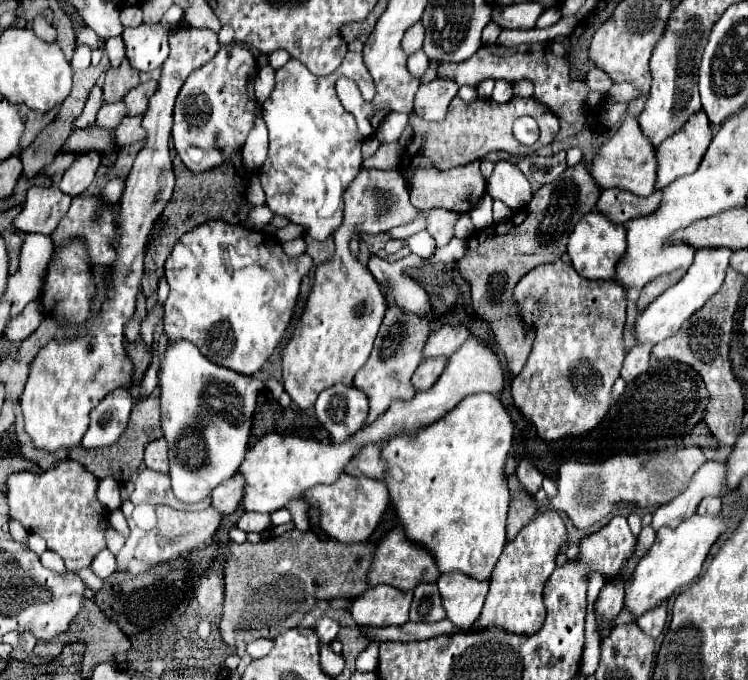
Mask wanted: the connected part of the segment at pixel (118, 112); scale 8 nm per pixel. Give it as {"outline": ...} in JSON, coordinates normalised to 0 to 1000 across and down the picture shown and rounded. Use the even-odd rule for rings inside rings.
{"outline":[[[155,149],[155,151],[142,151],[134,157],[131,163],[131,175],[128,184],[142,187],[142,190],[155,190],[155,184],[160,184],[160,178],[168,172],[168,154],[166,149]]]}

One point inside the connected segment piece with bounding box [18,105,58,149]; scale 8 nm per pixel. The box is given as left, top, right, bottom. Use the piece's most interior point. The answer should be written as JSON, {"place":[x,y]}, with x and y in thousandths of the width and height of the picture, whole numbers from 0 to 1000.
{"place":[45,179]}

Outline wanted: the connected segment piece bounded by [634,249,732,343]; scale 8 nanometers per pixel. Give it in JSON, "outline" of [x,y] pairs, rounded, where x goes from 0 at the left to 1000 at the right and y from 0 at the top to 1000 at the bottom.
{"outline":[[[933,366],[920,401],[904,419],[888,428],[877,443],[872,443],[861,457],[853,460],[848,472],[850,501],[853,504],[882,504],[890,496],[898,496],[912,481],[912,475],[963,425],[968,413],[968,401],[973,396],[976,375],[979,375],[976,366]]]}

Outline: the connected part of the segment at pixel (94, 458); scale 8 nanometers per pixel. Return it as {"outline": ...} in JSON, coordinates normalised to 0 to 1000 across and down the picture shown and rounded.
{"outline":[[[214,572],[203,575],[193,590],[179,596],[174,622],[166,631],[166,637],[160,640],[160,649],[155,649],[155,654],[144,654],[139,660],[123,660],[123,663],[104,654],[102,660],[94,660],[94,675],[107,678],[107,684],[112,684],[112,690],[123,693],[131,707],[139,704],[139,701],[152,701],[158,710],[168,710],[182,696],[184,684],[190,681],[193,657],[211,643],[217,643],[217,631],[214,631]]]}

